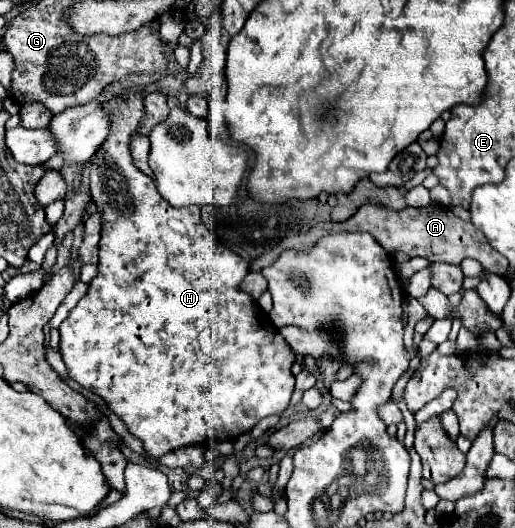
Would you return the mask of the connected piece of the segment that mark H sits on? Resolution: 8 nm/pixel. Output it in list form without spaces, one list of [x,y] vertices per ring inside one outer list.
[[[128,91],[124,97],[112,99],[106,105],[106,109],[108,109],[108,113],[112,113],[112,131],[110,131],[108,139],[102,143],[102,147],[98,149],[98,153],[92,161],[92,167],[90,167],[90,195],[92,195],[92,201],[98,205],[100,213],[104,215],[102,239],[100,239],[100,259],[98,259],[100,271],[90,281],[88,293],[80,299],[80,303],[70,311],[68,319],[60,325],[62,359],[68,367],[70,377],[76,383],[80,383],[84,389],[90,389],[92,393],[102,397],[106,401],[108,409],[122,419],[126,429],[142,441],[144,451],[150,457],[160,459],[162,455],[166,455],[178,447],[186,447],[186,445],[206,445],[208,441],[210,443],[234,441],[236,437],[248,433],[260,419],[264,419],[268,415],[282,415],[282,411],[288,407],[292,391],[294,391],[294,375],[290,373],[288,357],[286,357],[286,365],[284,365],[284,351],[290,351],[290,355],[292,355],[292,349],[284,341],[284,337],[278,333],[274,323],[270,323],[270,317],[258,307],[258,303],[248,293],[244,293],[240,289],[240,283],[248,275],[250,265],[240,255],[236,255],[232,249],[216,243],[210,229],[202,221],[200,207],[196,207],[196,205],[180,207],[180,209],[170,207],[170,203],[166,203],[166,199],[158,197],[158,191],[154,191],[154,181],[132,165],[128,145],[130,145],[132,135],[136,135],[140,119],[144,117],[144,105],[142,105],[140,93]]]

